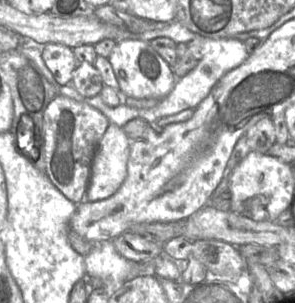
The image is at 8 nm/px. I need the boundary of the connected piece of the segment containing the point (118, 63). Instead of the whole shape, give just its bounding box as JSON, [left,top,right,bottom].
[108,39,178,99]

